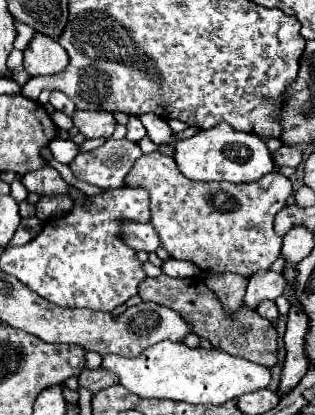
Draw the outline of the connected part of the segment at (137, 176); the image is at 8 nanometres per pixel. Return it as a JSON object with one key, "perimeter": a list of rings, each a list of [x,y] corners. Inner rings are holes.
{"perimeter":[[[153,151],[135,161],[133,169],[127,175],[125,185],[143,187],[151,195],[151,225],[161,237],[163,247],[175,259],[185,259],[195,263],[207,273],[239,273],[251,277],[261,269],[269,269],[271,263],[281,253],[281,237],[273,231],[275,215],[285,207],[287,197],[291,195],[291,181],[281,173],[269,173],[259,181],[235,185],[235,183],[199,183],[191,181],[179,173],[173,157]]]}

